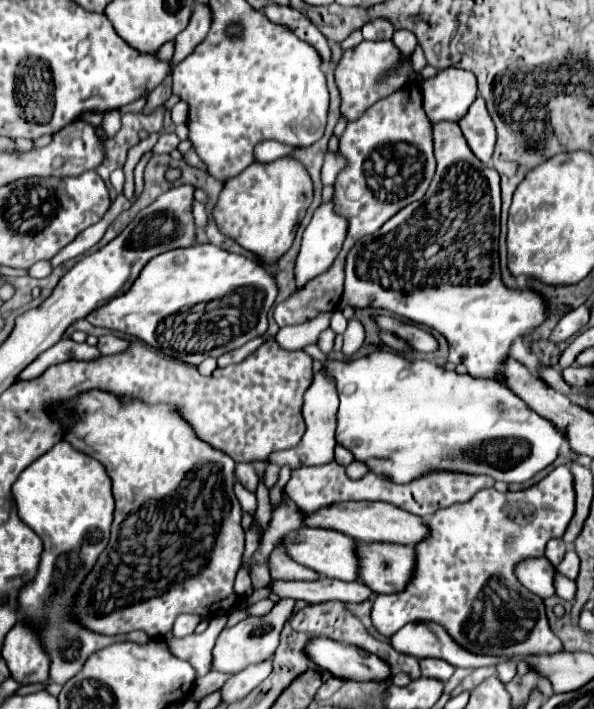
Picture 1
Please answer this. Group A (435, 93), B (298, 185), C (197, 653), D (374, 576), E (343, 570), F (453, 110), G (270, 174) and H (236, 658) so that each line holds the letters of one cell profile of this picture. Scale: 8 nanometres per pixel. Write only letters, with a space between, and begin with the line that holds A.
A F
B G
C
D
E
H

